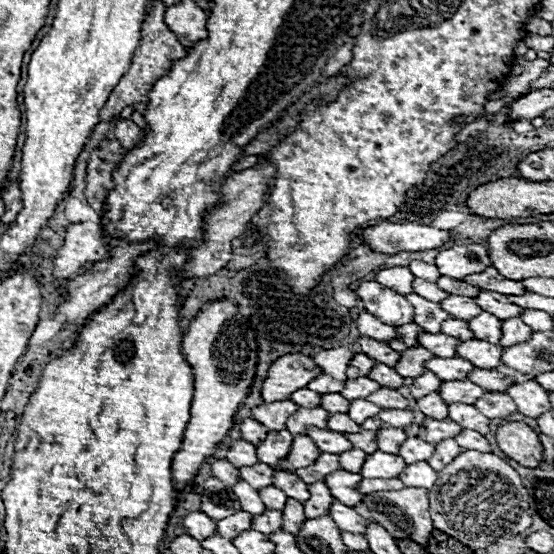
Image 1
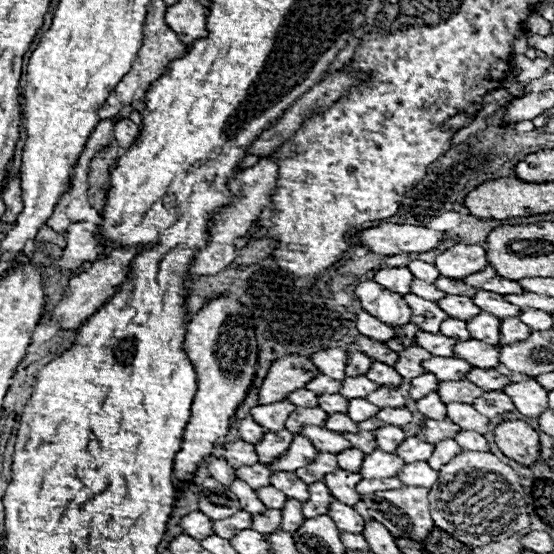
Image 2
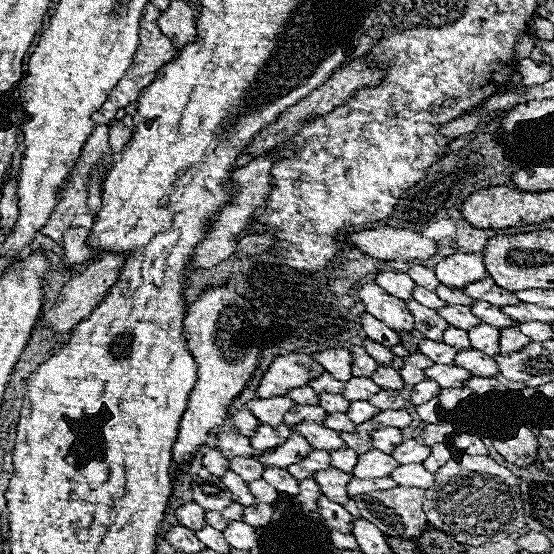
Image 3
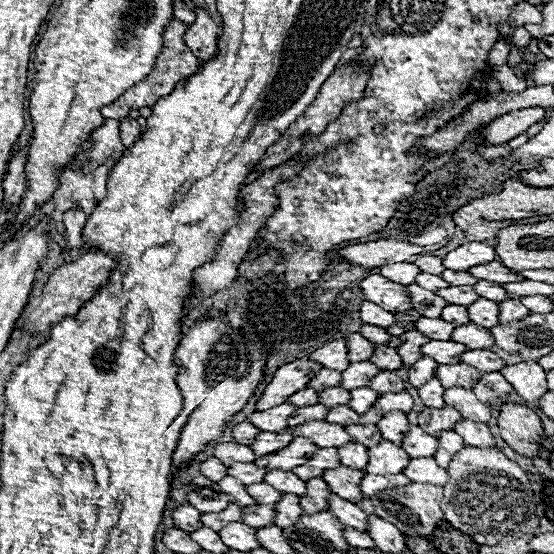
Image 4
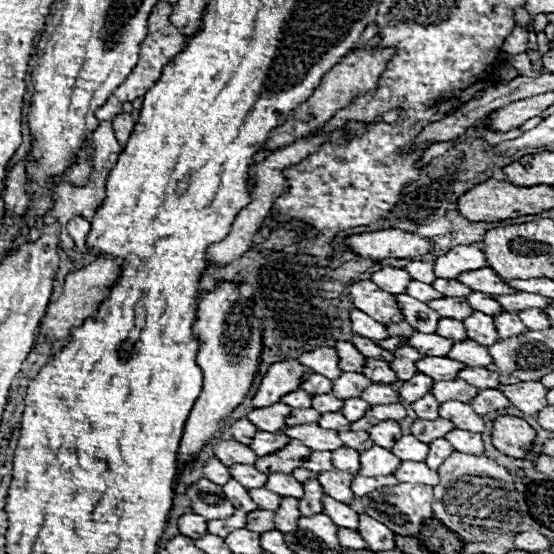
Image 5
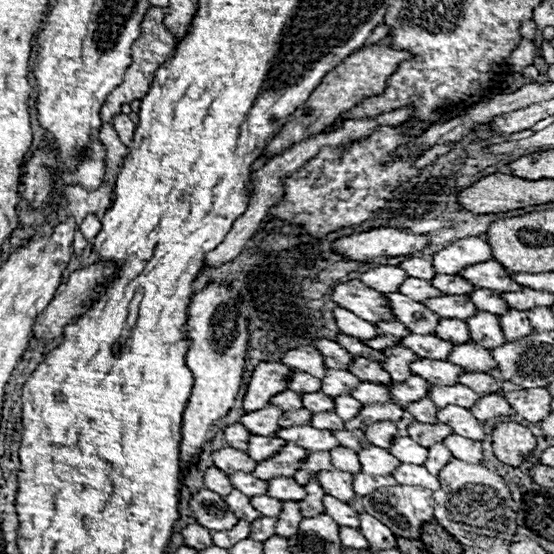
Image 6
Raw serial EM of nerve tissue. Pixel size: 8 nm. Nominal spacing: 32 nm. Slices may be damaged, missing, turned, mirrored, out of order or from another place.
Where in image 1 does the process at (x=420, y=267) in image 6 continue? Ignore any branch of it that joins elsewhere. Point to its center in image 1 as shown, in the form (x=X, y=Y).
(x=423, y=271)

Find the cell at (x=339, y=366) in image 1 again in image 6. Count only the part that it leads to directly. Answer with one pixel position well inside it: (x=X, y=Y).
(x=306, y=360)

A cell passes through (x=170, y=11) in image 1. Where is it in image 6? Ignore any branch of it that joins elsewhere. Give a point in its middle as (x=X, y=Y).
(x=182, y=11)

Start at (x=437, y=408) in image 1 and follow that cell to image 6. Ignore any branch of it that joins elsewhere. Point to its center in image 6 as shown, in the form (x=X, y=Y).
(x=423, y=410)

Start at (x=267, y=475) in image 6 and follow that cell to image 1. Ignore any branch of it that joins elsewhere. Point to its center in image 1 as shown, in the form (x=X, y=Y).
(x=303, y=451)

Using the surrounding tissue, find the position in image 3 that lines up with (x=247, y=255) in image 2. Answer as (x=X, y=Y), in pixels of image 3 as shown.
(x=241, y=251)

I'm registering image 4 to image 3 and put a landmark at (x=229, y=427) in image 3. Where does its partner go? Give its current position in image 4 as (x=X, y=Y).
(x=230, y=438)

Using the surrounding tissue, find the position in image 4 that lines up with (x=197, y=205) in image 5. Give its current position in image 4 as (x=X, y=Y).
(x=191, y=219)

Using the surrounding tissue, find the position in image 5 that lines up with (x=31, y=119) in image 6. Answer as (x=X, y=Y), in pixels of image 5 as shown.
(x=24, y=122)

